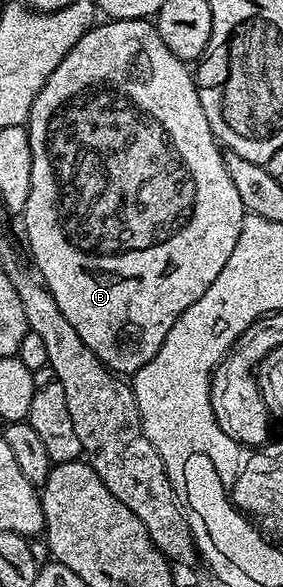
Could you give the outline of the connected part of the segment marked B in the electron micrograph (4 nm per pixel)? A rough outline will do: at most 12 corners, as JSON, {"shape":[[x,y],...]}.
{"shape":[[99,22],[32,102],[20,222],[122,377],[248,214],[194,75]]}

